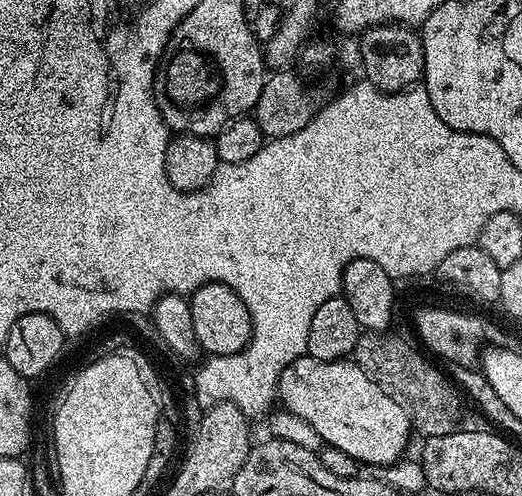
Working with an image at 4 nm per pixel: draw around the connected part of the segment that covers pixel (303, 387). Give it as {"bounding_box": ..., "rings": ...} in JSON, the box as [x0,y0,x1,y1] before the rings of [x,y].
{"bounding_box":[277,356,411,468],"rings":[[[306,356],[287,364],[287,368],[283,368],[283,376],[279,376],[277,381],[277,398],[284,409],[311,425],[324,445],[347,452],[347,456],[351,456],[358,464],[388,468],[406,453],[405,445],[409,442],[409,432],[411,434],[407,412],[353,360],[324,362]]]}

